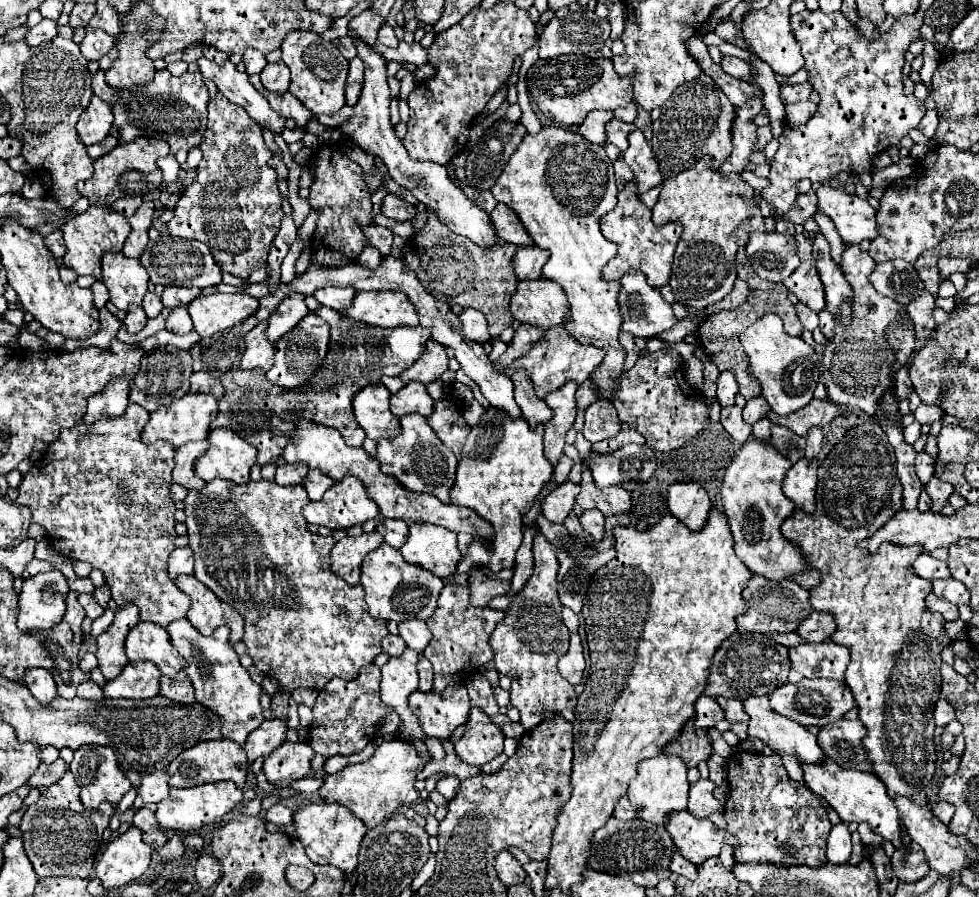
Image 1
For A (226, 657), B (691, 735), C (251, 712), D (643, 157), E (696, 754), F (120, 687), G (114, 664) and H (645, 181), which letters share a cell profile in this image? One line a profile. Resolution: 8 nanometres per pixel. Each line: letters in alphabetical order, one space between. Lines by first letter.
A C
B E
D H
F
G

